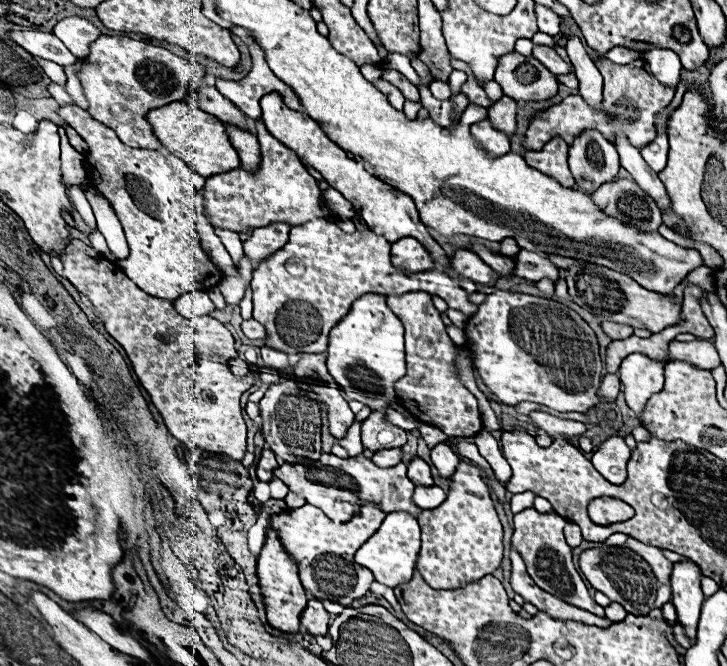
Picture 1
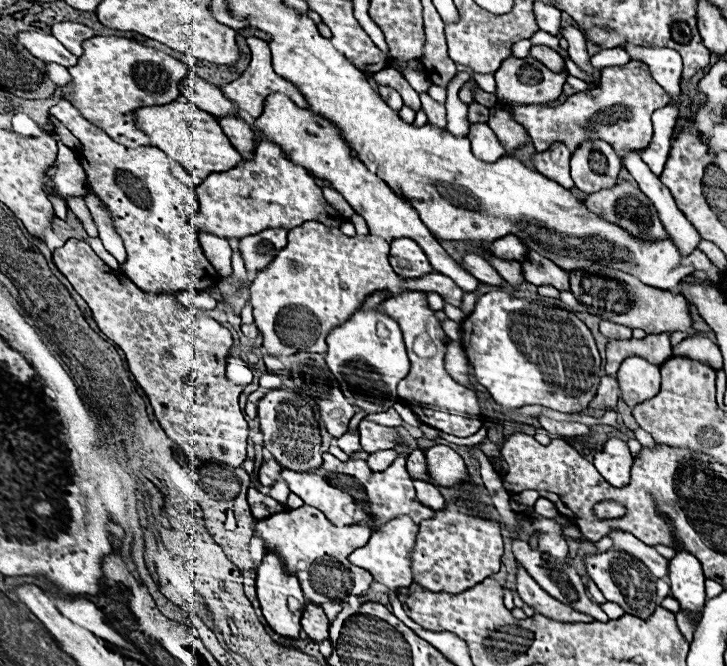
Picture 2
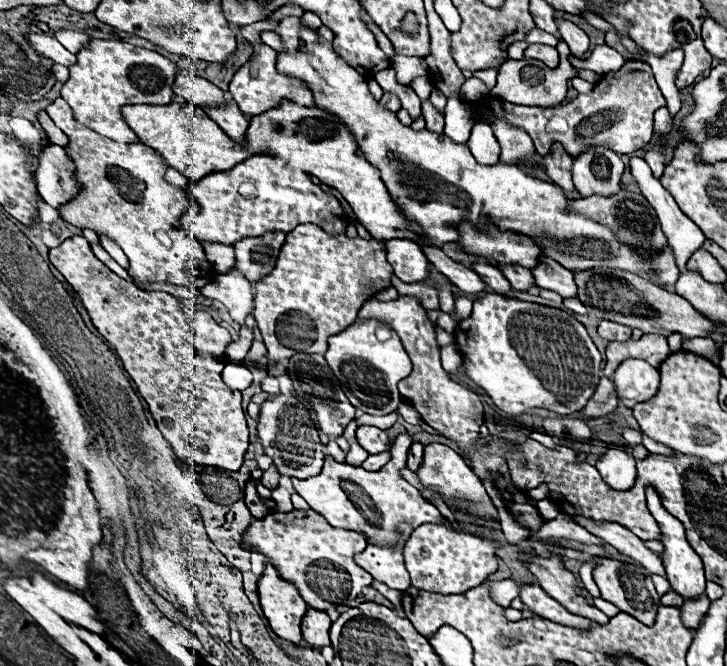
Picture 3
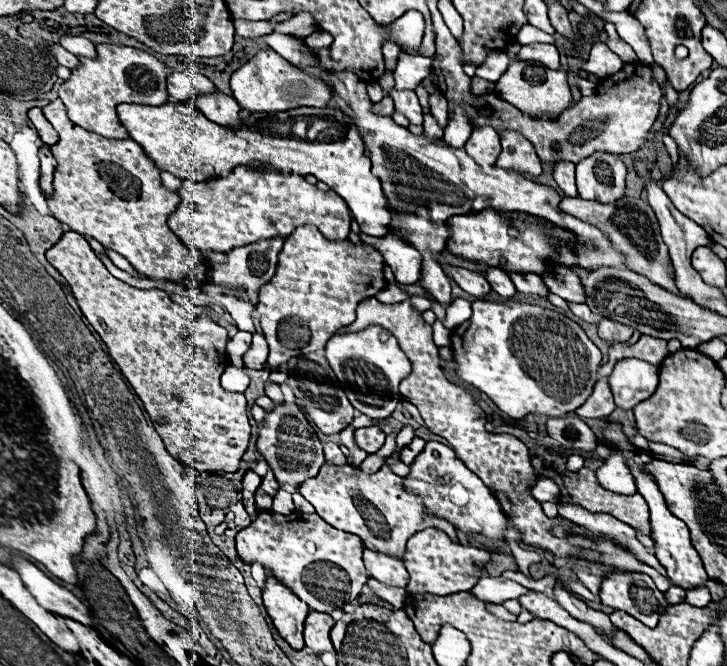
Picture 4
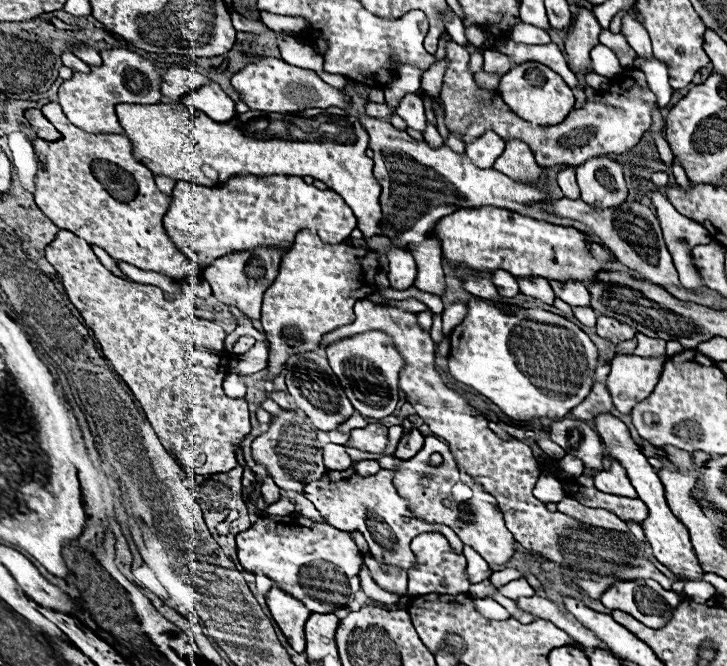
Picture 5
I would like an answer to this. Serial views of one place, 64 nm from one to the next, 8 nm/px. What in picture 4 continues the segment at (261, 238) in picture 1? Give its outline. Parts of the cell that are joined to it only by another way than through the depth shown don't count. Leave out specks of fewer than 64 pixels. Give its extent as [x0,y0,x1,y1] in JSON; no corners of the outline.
[208,240,284,308]

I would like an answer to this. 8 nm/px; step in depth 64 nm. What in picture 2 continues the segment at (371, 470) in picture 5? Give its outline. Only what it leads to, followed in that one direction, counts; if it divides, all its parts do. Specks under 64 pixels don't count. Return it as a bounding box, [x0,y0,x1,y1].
[366,450,396,470]

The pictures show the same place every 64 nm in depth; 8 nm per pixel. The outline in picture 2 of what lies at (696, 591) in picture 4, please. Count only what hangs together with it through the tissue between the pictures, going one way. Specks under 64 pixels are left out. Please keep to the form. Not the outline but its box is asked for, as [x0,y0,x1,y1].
[676,610,700,642]

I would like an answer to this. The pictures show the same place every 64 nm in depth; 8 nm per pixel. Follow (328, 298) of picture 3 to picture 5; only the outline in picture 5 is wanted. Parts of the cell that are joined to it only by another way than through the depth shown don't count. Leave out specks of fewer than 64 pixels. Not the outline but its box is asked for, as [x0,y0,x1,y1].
[260,232,380,376]

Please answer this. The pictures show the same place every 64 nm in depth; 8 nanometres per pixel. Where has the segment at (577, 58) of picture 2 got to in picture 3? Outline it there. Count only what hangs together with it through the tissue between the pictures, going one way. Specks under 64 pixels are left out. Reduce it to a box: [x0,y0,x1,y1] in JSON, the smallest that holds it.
[556,10,588,56]

